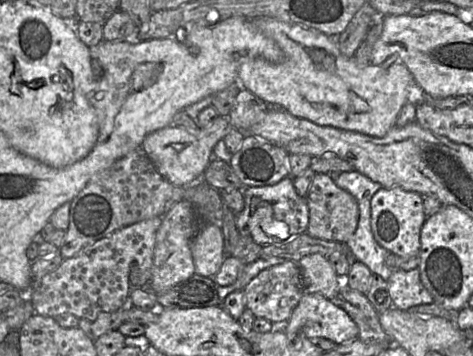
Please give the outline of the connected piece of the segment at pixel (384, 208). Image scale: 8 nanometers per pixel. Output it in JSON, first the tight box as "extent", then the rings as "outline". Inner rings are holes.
{"extent":[371,187,426,256],"outline":[[[401,187],[379,189],[371,200],[371,229],[376,241],[399,256],[419,256],[421,229],[426,221],[423,196]]]}

